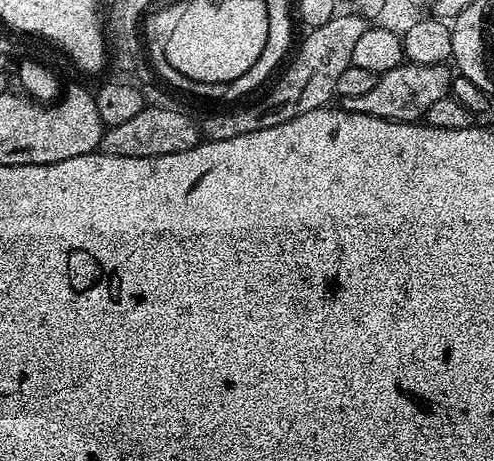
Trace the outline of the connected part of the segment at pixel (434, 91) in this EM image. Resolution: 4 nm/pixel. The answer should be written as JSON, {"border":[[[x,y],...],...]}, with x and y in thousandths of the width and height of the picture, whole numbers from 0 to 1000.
{"border":[[[818,134],[800,150],[765,165],[757,191],[725,210],[688,213],[692,239],[739,245],[743,252],[775,254],[777,260],[800,260],[804,267],[838,267],[858,260],[864,236],[881,228],[901,206],[911,204],[913,161],[903,139],[840,141]]]}

